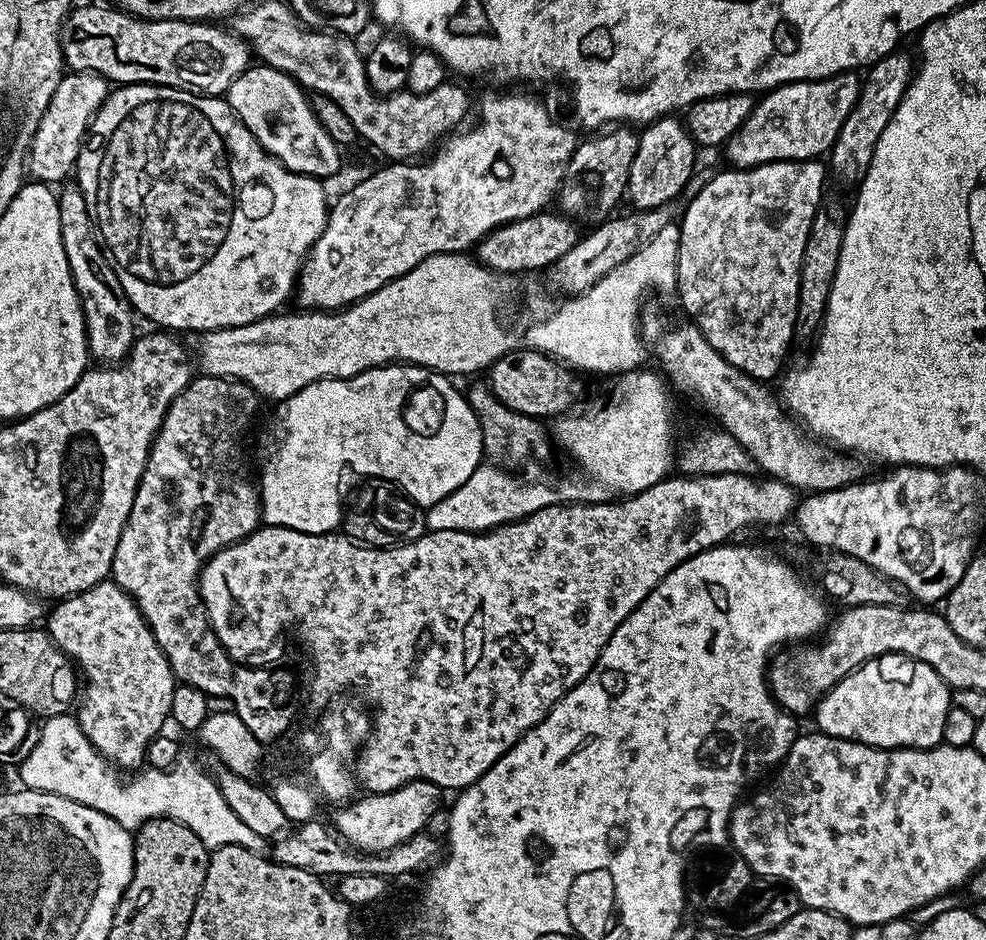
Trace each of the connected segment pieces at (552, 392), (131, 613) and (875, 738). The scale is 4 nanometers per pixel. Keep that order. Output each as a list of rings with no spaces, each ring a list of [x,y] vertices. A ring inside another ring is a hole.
[[[523,351],[508,352],[505,356],[498,357],[487,369],[486,383],[492,389],[493,394],[506,407],[513,408],[524,416],[556,418],[569,411],[581,399],[579,398],[580,380],[578,378],[580,376],[544,352]]]
[[[111,580],[99,584],[75,596],[65,596],[48,616],[46,631],[52,641],[73,661],[81,673],[96,674],[100,686],[94,694],[92,685],[83,685],[80,710],[76,712],[77,724],[91,744],[102,753],[109,763],[119,769],[139,769],[147,757],[148,744],[167,725],[172,712],[172,699],[177,686],[176,675],[172,672],[166,654],[158,646],[150,626],[138,610],[136,601],[128,596]]]
[[[888,652],[877,660],[865,662],[824,695],[814,709],[815,727],[825,736],[857,740],[871,748],[935,748],[944,739],[946,714],[951,707],[950,686],[931,666],[912,656],[903,656],[901,652]]]

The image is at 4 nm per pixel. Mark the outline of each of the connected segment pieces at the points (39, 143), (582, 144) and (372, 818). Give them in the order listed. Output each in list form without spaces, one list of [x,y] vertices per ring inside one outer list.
[[[72,70],[61,77],[58,90],[50,98],[50,106],[46,114],[42,114],[42,122],[32,139],[30,172],[36,175],[33,177],[37,181],[56,186],[73,175],[78,154],[85,147],[84,136],[86,140],[92,118],[108,99],[109,91],[109,81],[96,72]]]
[[[612,126],[599,134],[592,134],[589,140],[581,139],[577,143],[574,154],[568,163],[569,173],[560,183],[558,193],[559,211],[569,218],[581,218],[588,226],[595,226],[609,219],[617,211],[616,208],[625,199],[630,178],[630,165],[634,163],[634,154],[638,154],[638,142],[640,141],[637,129],[632,126]]]
[[[415,780],[398,790],[361,795],[357,804],[345,803],[336,812],[335,831],[345,844],[359,852],[388,852],[394,846],[406,842],[406,838],[425,831],[430,818],[441,811],[442,790],[434,782]]]

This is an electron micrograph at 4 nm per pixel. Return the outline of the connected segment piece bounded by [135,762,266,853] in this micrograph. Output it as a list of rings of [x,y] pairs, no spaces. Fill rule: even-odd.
[[[177,762],[173,768],[145,767],[137,771],[136,776],[136,816],[137,821],[156,820],[160,816],[169,816],[186,825],[208,849],[230,846],[242,846],[251,852],[263,853],[266,848],[265,837],[254,834],[250,826],[242,823],[242,818],[226,806],[226,798],[222,798],[220,787],[215,779],[208,776],[196,764]],[[265,844],[265,848],[264,848]]]

